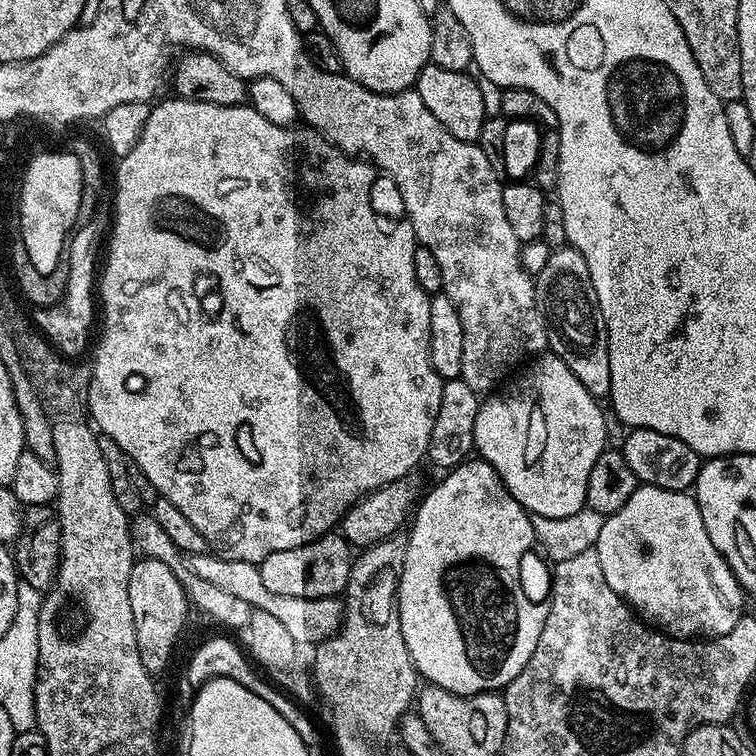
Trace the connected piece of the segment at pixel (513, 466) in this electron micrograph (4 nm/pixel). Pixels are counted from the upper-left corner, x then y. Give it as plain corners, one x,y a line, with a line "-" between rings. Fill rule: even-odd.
540,354
524,370
525,372
517,380
509,379
503,387
493,391
481,403
478,410
478,418
474,418
475,451
478,453
479,459
484,460
490,466
494,466
498,478
502,478
506,490
524,507
525,512
532,516
541,516
542,518
570,518
570,514
578,514
578,510
586,507
588,502
586,498
586,482
590,482
590,470
594,470
594,462
598,462
600,455
606,451
606,437
604,435
605,409
603,407
599,408
596,405
599,404
597,397
589,394
586,386
582,386
582,382
578,382
578,378
574,378
573,372
570,371
570,366
566,366
566,362
562,362
562,358
551,354

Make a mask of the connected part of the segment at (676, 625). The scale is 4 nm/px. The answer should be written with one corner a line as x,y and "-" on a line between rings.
634,498
630,502
626,502
626,506
622,506
622,510
618,510
613,516
605,516
602,534
598,534
598,542
596,543
595,550
598,554
598,562
602,562
602,574
606,574
606,582
610,582
610,590
614,590
614,594
618,594
623,598
625,604
641,620
647,622
651,627
677,638
719,638
730,634
730,630
734,630
734,626
740,620
740,617
745,615
746,608
744,608
744,600
746,601
746,593
736,580
736,576
732,572
732,567
725,562
722,554
718,554
714,542
710,542
710,534
706,534
706,522
702,522
700,511
691,511
644,512
643,502
640,501
640,498

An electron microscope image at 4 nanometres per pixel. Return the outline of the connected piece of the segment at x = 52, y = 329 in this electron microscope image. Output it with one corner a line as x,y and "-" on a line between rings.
95,216
93,219
91,219
88,224
79,226
75,229
75,232
72,234
70,241
69,241
69,250
70,250
70,266
68,270
68,278
67,278
67,286
66,290
63,292
63,297
56,303
56,304
50,304
44,308
37,309
32,316
33,323
37,327
37,331
40,332
42,336
44,336
45,340
48,341
48,343
52,344
52,346
56,349
57,352
60,353
60,355
66,357
66,358
77,358
76,356
80,355
86,348
88,344
88,340
90,338
90,332
92,330
91,324
92,324
92,318
94,316
94,306
96,307
96,269
98,266
98,260
96,264
96,256
98,254
98,250
102,248
104,237
107,235
108,232
108,224
101,219
100,216

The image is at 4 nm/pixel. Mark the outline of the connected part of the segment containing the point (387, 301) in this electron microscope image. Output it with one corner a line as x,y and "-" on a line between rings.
171,99
151,105
150,118
146,118
146,126
142,130
142,138
138,138
138,146
134,146
130,154
119,157
117,163
120,165
116,168
116,225
111,225
112,241
109,239
106,244
108,261
105,264
103,261
104,273
101,271
98,276
98,300
101,305
104,303
104,333
96,344
96,357
93,358
92,364
90,363
87,415
103,435
114,438
114,442
122,446
129,461
142,468
146,478
157,490
159,499
178,506
178,510
186,514
186,519
196,527
198,534
202,534
202,538
206,538
209,549
215,555
258,566
270,554
278,554
278,550
294,550
294,546
309,544
320,536
329,535
349,508
360,503
374,490
409,475
419,466
420,459
423,461
427,457
430,433
434,431
434,418
438,418
438,406
442,406
444,385
430,362
430,296
422,290
422,286
418,286
418,278
414,275
414,250
418,247
418,241
411,224
401,222
380,225
380,220
372,209
372,183
375,182
376,176
378,177
378,172
369,161
341,152
310,127
274,126
274,122
266,122
266,118
262,118
262,114
255,112
247,103
218,106
214,102

